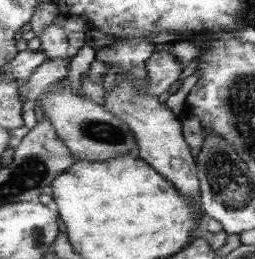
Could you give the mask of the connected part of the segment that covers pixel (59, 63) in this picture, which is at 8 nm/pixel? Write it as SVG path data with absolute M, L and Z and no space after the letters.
M72 56L63 60L51 59L45 61L30 76L27 83L19 86L19 95L21 95L21 101L23 101L25 108L33 107L33 105L37 104L37 100L49 85L67 78L71 58Z

